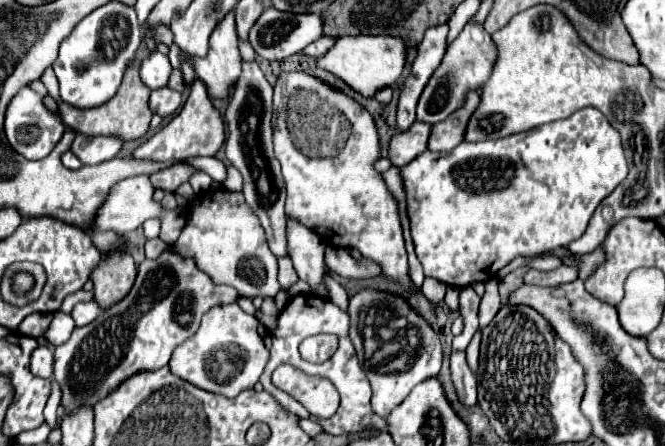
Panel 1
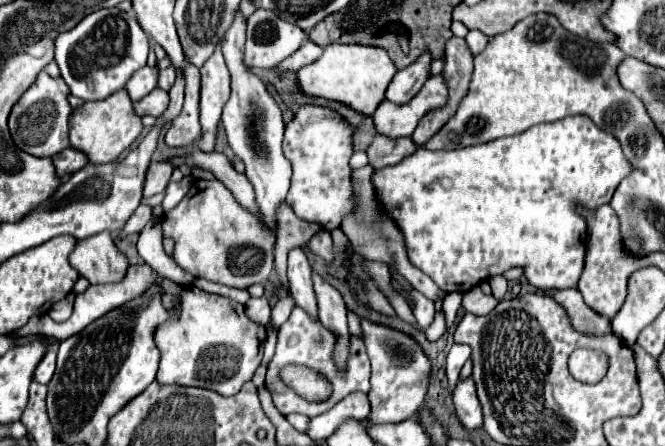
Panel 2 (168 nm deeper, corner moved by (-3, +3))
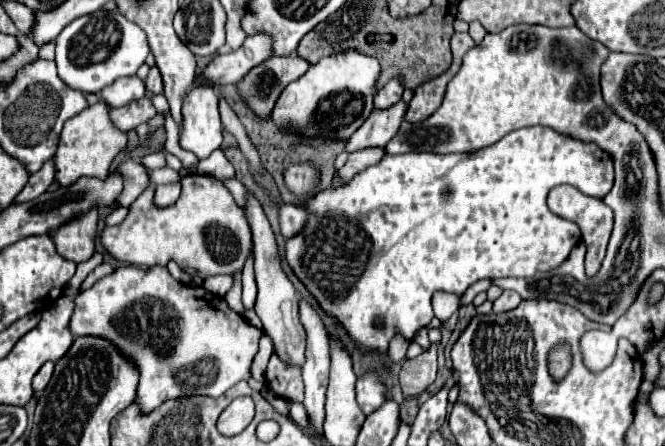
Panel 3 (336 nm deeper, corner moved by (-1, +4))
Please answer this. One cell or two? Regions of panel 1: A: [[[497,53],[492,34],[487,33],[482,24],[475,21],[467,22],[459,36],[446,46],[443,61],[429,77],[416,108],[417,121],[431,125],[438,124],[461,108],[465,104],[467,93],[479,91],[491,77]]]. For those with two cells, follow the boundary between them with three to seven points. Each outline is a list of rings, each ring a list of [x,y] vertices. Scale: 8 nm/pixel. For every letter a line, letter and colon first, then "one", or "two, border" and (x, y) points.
A: one

